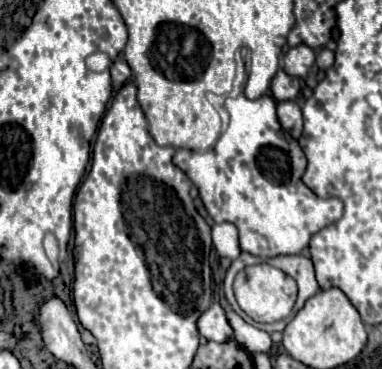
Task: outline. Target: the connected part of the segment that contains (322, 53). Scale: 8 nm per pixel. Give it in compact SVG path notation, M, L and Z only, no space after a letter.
M320 49L318 51L318 55L316 55L316 65L318 65L318 69L322 69L322 71L326 71L326 69L330 69L332 65L334 65L334 53L330 51L330 49Z

